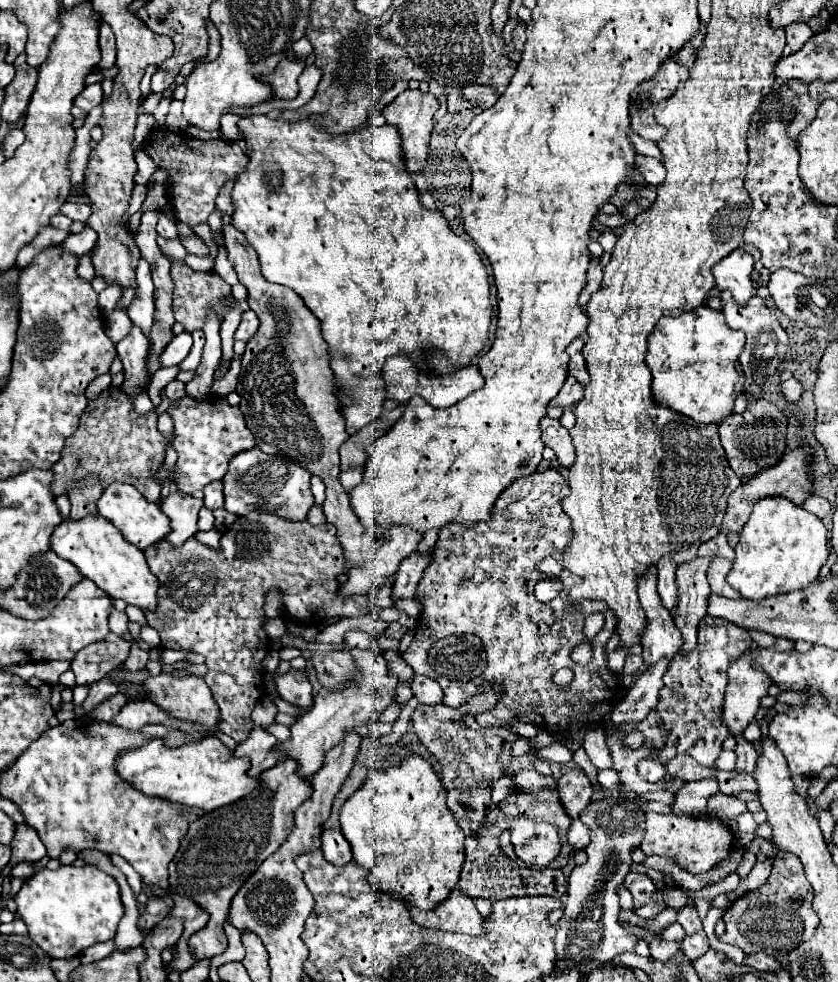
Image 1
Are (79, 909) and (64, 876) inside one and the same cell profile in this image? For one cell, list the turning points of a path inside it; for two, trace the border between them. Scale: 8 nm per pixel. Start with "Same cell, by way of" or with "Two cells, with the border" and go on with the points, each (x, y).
Same cell, by way of (64, 894)

